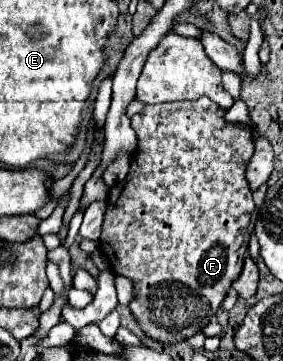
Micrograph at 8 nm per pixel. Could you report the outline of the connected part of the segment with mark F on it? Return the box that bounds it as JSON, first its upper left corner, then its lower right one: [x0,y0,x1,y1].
[99,97,255,343]

